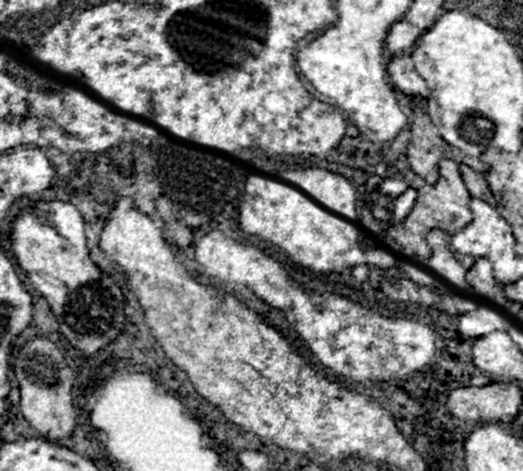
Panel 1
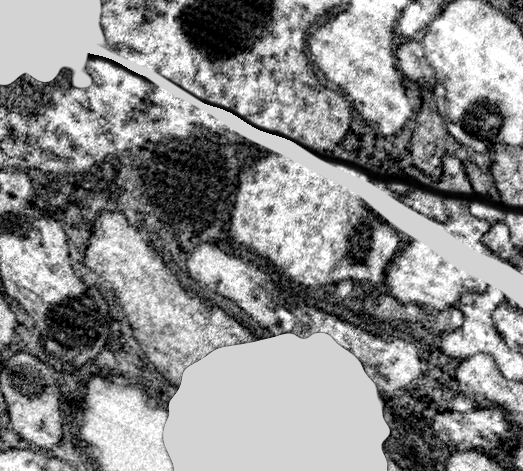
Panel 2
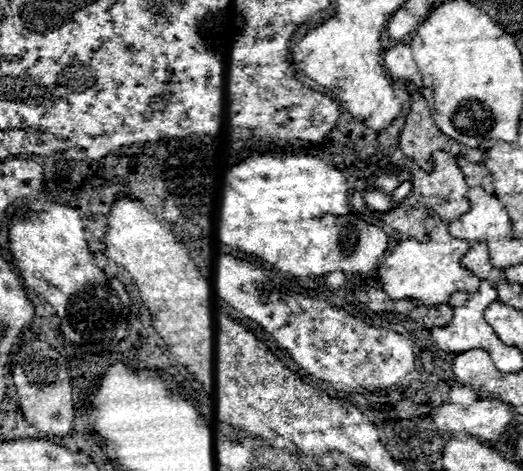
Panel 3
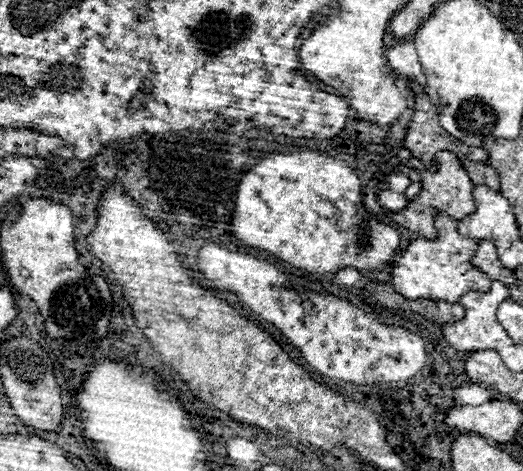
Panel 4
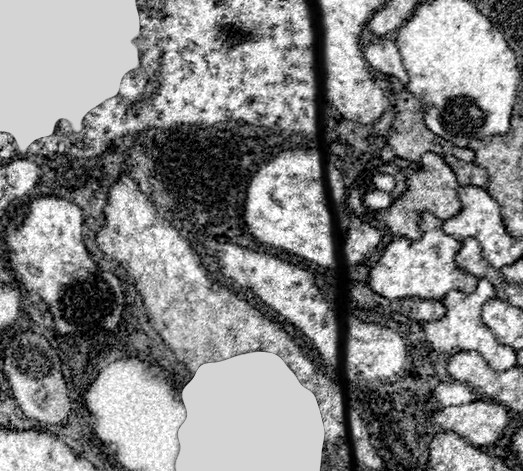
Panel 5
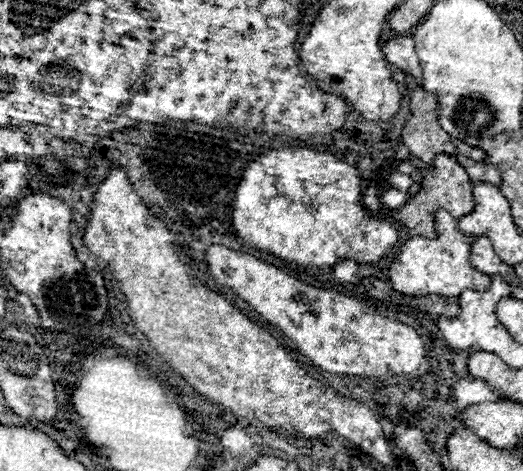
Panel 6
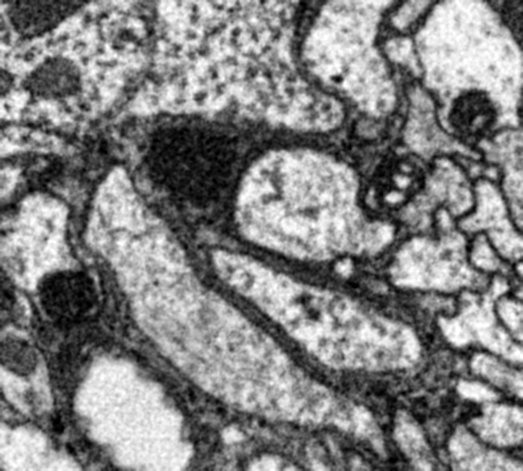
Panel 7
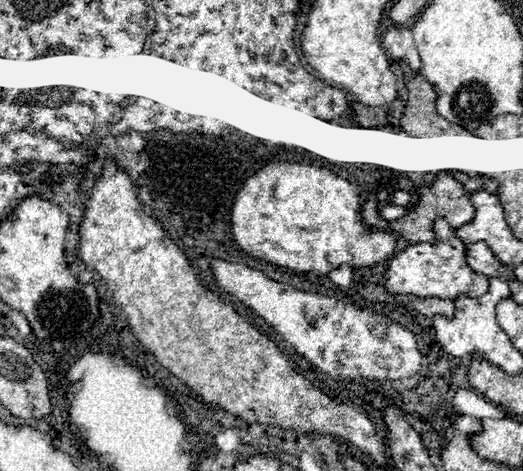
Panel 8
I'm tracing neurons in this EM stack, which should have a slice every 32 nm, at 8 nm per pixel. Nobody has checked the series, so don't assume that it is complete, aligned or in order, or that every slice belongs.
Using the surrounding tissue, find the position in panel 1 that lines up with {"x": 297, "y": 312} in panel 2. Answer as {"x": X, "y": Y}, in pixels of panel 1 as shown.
{"x": 310, "y": 293}

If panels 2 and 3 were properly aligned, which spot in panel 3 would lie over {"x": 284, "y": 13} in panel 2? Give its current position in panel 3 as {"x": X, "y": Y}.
{"x": 266, "y": 22}

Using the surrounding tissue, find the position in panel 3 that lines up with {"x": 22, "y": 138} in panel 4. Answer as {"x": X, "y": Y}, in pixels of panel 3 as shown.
{"x": 26, "y": 138}

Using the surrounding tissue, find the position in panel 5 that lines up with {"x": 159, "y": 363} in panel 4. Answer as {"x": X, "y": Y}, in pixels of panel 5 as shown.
{"x": 173, "y": 362}

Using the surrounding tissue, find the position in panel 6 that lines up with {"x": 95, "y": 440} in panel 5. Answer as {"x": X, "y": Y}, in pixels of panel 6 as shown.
{"x": 85, "y": 440}

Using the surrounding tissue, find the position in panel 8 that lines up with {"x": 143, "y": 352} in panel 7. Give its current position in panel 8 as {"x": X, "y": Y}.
{"x": 142, "y": 362}

